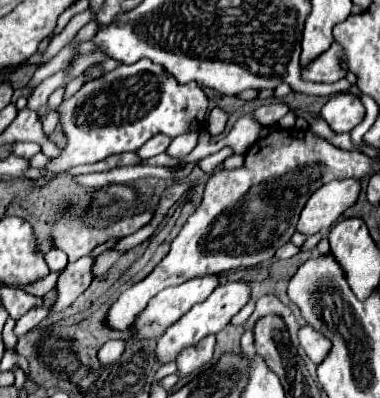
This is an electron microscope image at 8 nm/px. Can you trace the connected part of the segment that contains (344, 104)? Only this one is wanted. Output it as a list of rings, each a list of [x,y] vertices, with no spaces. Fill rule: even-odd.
[[[334,94],[322,106],[322,118],[334,132],[350,132],[364,118],[364,104],[354,94]]]

